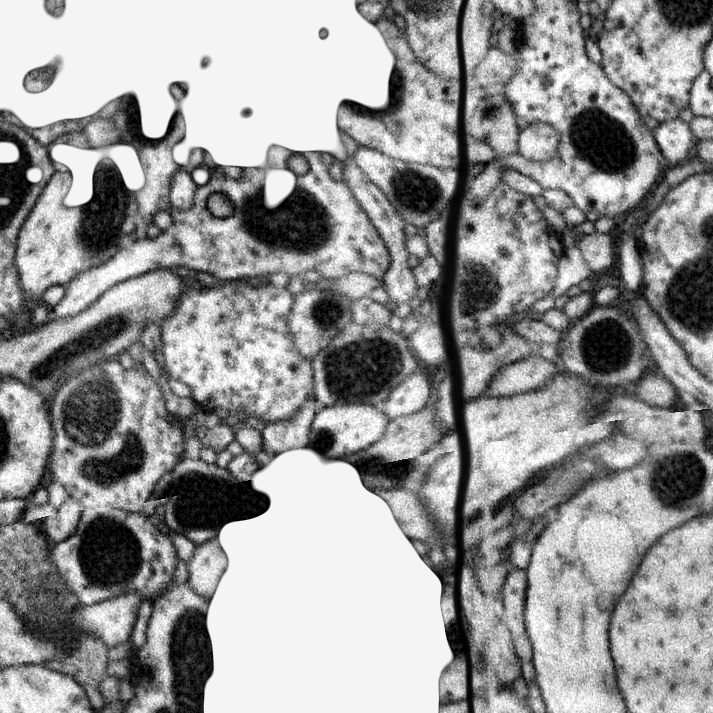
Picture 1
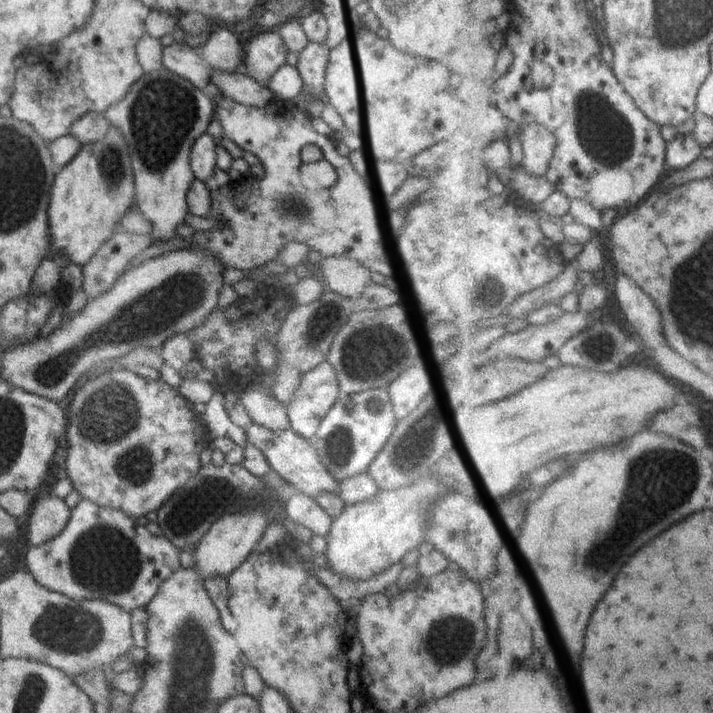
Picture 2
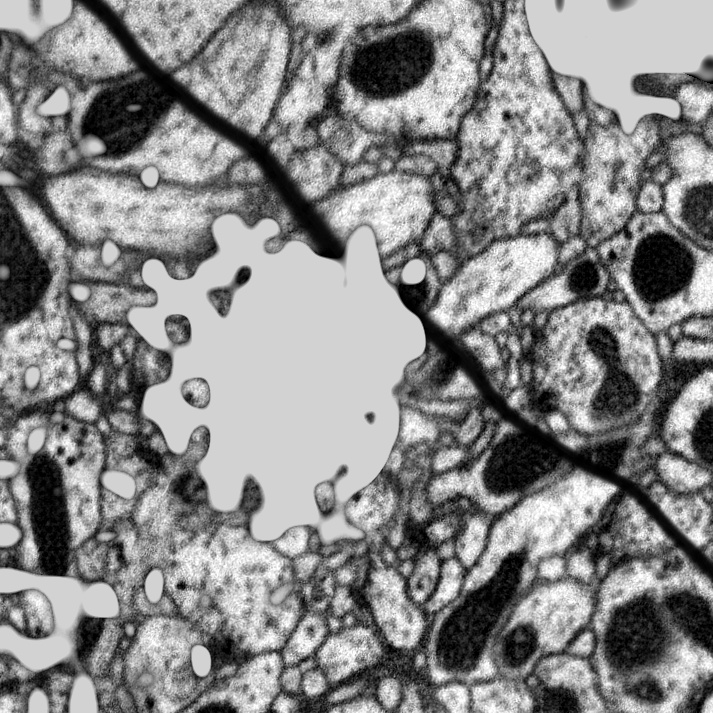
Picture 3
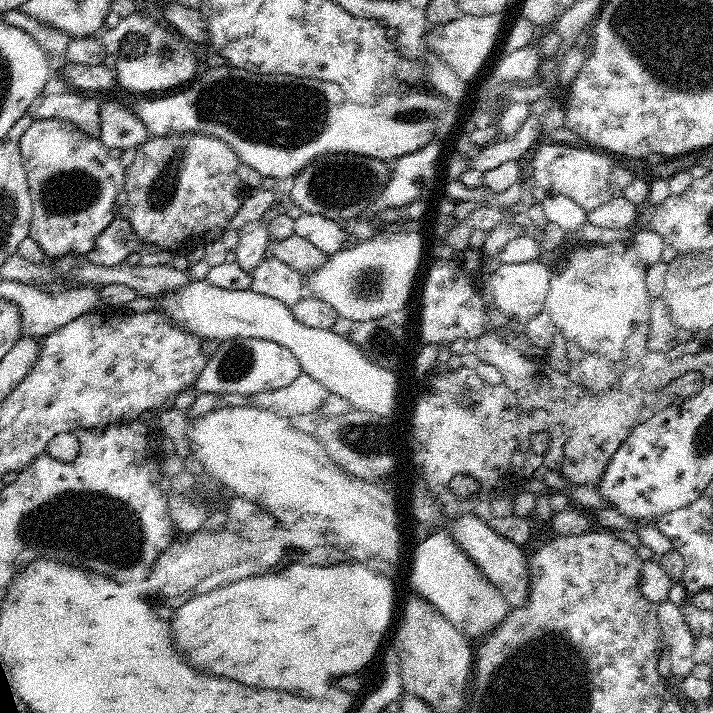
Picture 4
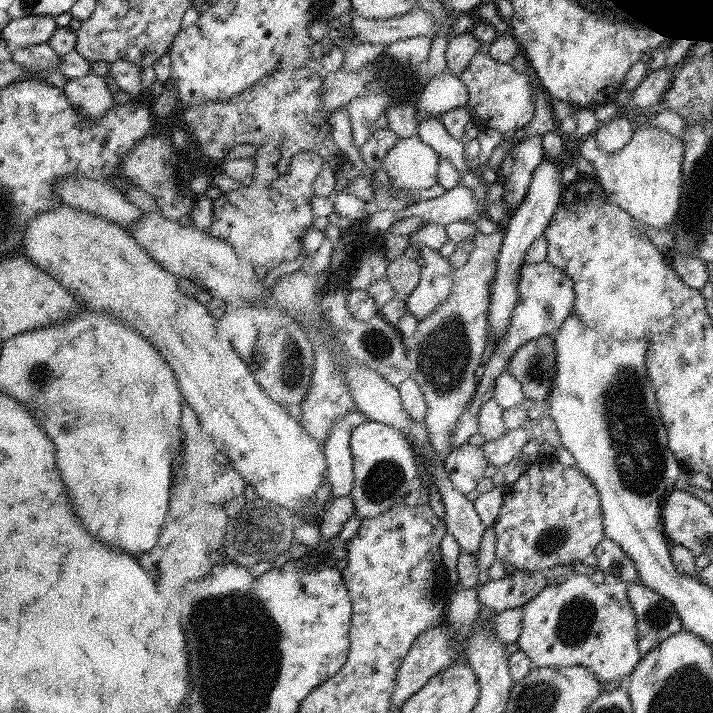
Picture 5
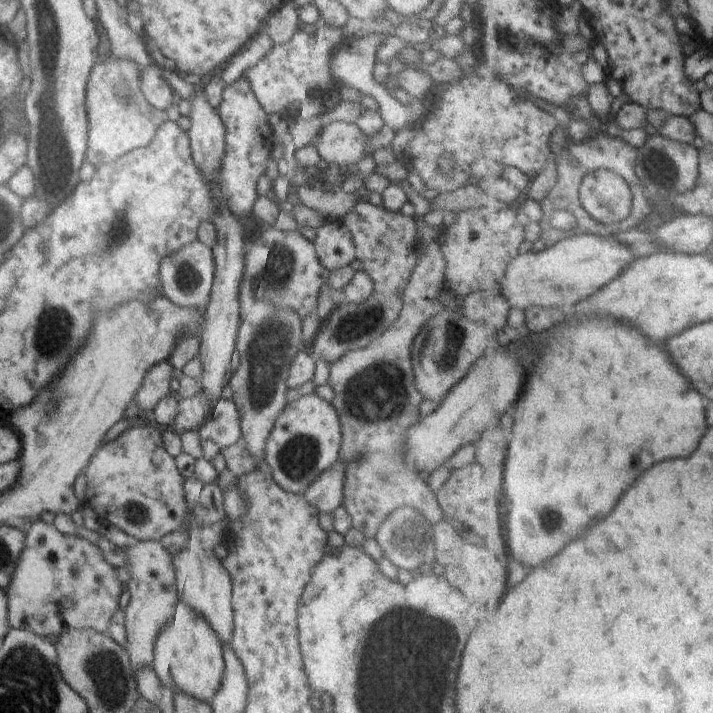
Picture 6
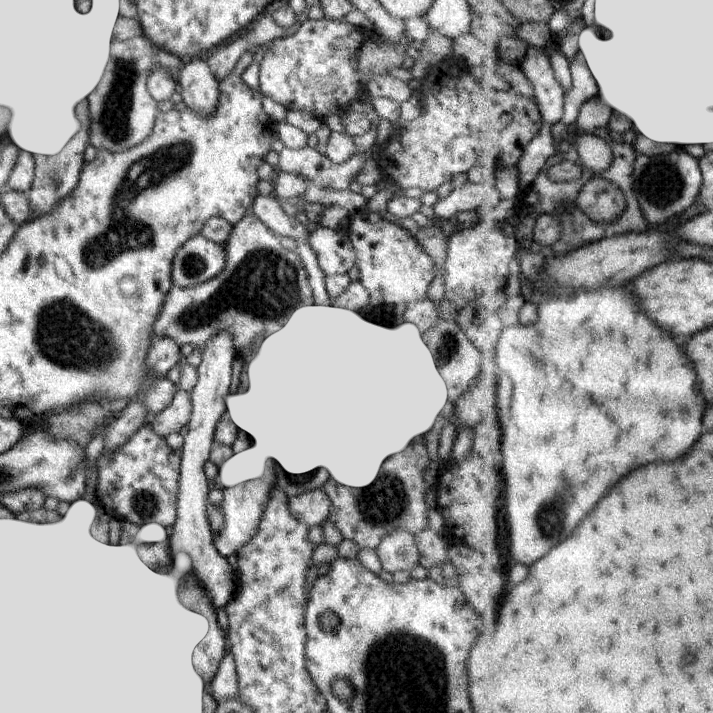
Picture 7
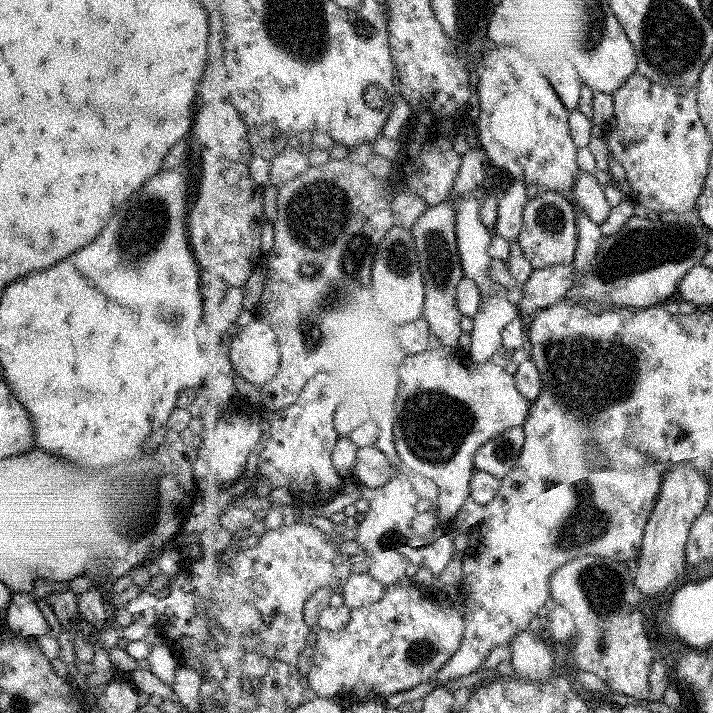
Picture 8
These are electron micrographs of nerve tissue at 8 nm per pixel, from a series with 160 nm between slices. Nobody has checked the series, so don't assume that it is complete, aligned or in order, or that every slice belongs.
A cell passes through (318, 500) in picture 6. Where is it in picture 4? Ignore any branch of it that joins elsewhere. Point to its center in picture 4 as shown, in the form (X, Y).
(305, 395)

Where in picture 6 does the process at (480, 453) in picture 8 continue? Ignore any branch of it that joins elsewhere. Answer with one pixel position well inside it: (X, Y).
(187, 275)

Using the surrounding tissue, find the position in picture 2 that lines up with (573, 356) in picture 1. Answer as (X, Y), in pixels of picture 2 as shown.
(583, 359)

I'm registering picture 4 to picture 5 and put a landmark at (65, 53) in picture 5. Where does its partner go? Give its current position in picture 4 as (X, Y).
(693, 596)

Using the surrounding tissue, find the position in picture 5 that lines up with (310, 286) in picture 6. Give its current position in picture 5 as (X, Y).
(416, 309)

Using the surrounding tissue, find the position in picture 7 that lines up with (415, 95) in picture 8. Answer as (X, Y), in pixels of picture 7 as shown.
(288, 622)

